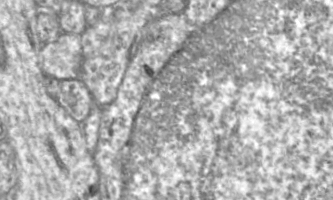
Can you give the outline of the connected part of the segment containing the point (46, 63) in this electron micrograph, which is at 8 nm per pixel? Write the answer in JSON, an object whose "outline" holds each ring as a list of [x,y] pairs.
{"outline":[[[62,32],[42,46],[41,67],[45,75],[59,81],[80,78],[82,44],[80,35]]]}

